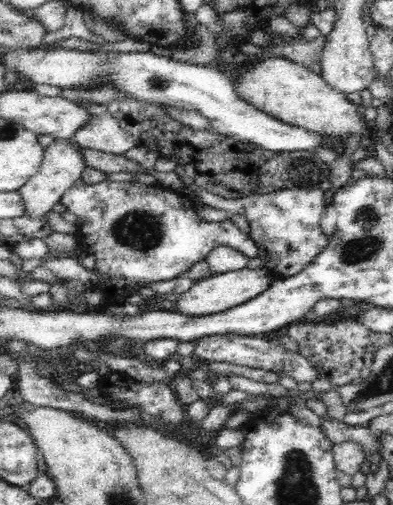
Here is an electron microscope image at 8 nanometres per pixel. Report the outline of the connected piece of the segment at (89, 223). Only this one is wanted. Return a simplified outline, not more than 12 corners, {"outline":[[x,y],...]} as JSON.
{"outline":[[77,180],[59,200],[112,296],[259,248],[161,185]]}

